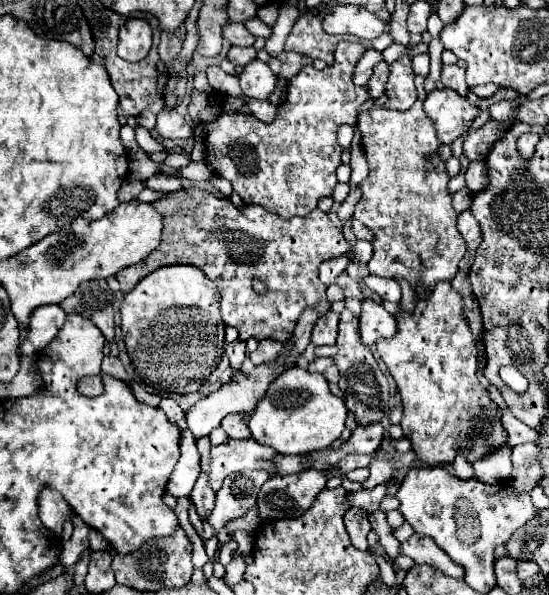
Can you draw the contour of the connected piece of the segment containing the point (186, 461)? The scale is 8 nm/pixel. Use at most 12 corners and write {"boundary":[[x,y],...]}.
{"boundary":[[188,430],[180,436],[180,460],[166,490],[188,496],[200,474],[200,454]]}

